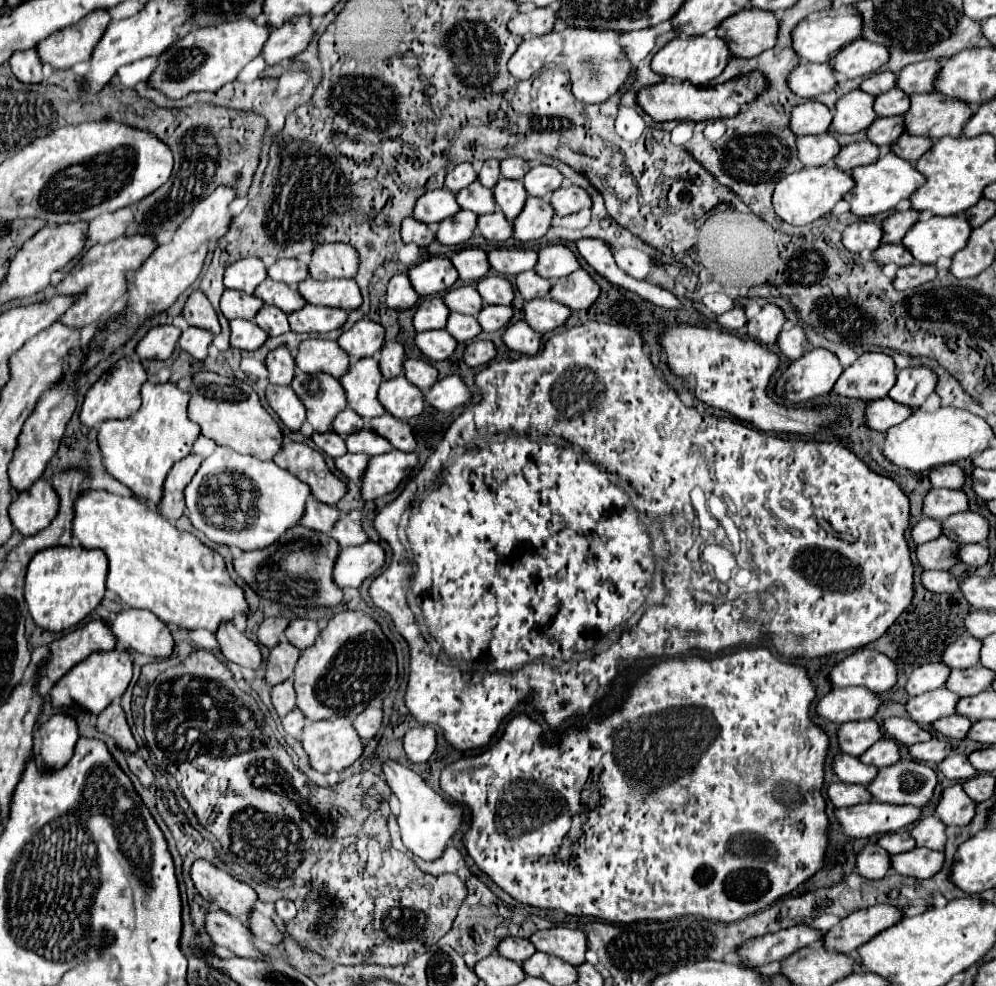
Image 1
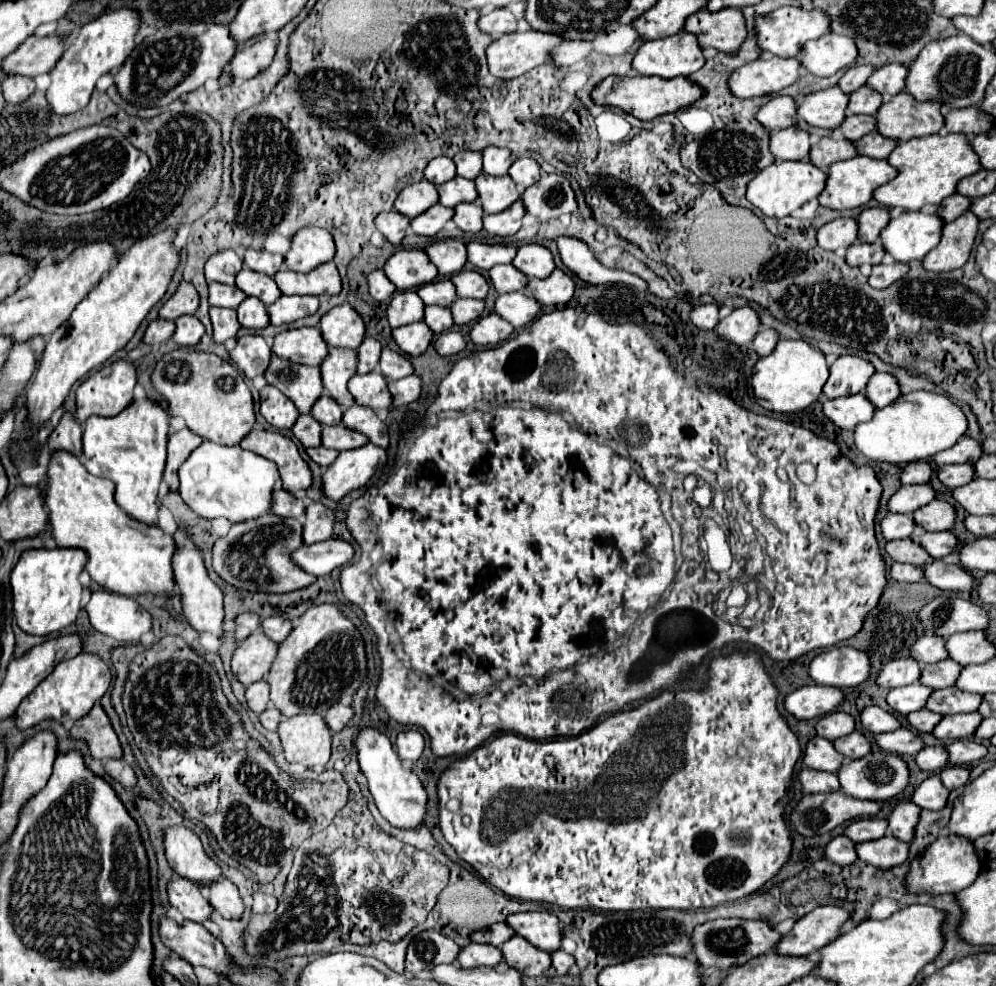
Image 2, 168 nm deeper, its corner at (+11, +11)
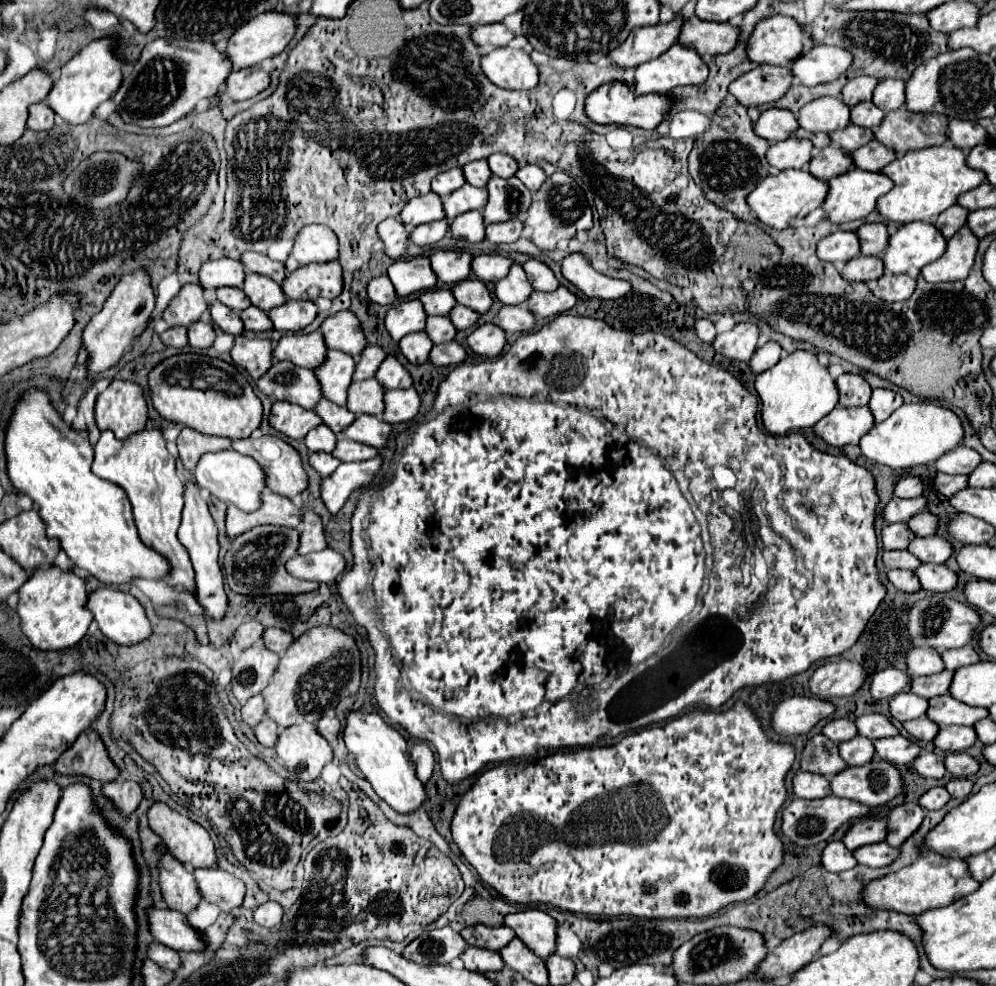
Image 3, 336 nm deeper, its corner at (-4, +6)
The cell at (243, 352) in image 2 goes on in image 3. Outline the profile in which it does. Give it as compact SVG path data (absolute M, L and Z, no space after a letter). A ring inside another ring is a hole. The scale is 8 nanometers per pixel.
M238 337L232 351L230 351L234 363L248 371L252 379L260 379L264 371L272 365L272 343L268 339L246 339Z

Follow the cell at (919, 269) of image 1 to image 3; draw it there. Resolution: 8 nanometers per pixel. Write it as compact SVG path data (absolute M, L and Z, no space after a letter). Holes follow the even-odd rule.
M884 273L872 293L882 299L882 301L888 301L888 303L894 303L894 301L904 301L904 299L910 299L912 291L916 289L916 279L912 279L910 275L892 275L892 273Z

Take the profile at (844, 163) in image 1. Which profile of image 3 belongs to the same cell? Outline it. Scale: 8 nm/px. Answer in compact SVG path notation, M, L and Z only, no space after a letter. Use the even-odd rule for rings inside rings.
M828 145L826 149L818 151L810 161L810 173L822 181L830 181L832 177L842 175L852 167L854 167L852 157L840 151L840 147L836 145Z

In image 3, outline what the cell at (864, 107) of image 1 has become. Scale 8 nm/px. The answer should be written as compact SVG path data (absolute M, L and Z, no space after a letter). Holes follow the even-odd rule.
M820 97L800 109L798 123L802 129L812 133L832 133L850 125L850 107L842 103L842 99Z

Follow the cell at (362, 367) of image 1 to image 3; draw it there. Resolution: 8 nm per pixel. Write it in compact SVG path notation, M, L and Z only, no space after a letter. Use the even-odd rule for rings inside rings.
M328 351L326 363L314 371L322 385L324 397L332 399L336 405L346 405L354 369L356 361L352 359L352 355L344 355L342 351Z

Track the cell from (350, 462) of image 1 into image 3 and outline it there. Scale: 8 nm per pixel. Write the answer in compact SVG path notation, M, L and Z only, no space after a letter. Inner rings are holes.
M310 453L310 465L322 477L328 477L332 471L336 471L336 467L340 465L340 461L332 453Z

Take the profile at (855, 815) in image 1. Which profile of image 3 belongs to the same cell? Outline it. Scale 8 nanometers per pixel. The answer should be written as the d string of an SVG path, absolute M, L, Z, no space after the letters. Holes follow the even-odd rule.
M828 795L824 799L794 799L782 813L782 833L796 845L808 847L808 845L818 845L822 841L828 841L844 823L850 823L852 819L868 815L870 809L864 807L862 803L848 801L836 795Z

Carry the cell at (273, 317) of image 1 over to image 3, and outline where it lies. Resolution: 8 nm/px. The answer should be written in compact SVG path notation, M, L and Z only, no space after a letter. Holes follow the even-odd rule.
M254 305L244 309L240 317L244 321L244 329L248 329L248 331L268 331L268 329L272 329L272 321L268 319L268 315Z

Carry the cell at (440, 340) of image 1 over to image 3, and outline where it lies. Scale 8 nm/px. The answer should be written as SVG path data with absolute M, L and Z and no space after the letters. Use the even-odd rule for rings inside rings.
M424 331L422 333L410 333L410 335L402 337L402 341L400 341L400 351L404 353L404 357L412 365L426 363L432 347L434 347L434 343L432 343L432 339L428 339L428 335L424 335Z

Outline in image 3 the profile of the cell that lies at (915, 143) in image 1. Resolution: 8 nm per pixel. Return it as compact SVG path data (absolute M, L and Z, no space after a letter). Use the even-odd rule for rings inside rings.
M872 139L870 143L866 143L858 151L854 151L852 159L854 159L856 167L860 167L860 169L882 171L888 163L892 163L896 159L896 153L890 147L884 147L882 143L876 143L876 139Z

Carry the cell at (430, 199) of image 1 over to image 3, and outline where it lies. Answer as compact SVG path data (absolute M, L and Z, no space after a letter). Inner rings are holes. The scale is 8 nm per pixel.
M426 193L426 195L414 197L412 201L406 203L400 217L402 217L404 225L408 225L408 227L418 227L422 223L442 219L444 217L442 199L436 193Z

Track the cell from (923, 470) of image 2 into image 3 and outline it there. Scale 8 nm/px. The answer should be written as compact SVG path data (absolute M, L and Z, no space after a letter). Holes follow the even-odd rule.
M908 475L908 477L900 479L900 483L896 485L894 495L896 495L896 497L920 497L922 491L924 491L922 479L920 479L920 477Z

